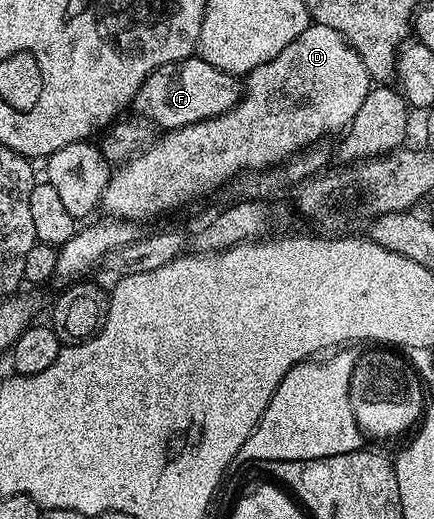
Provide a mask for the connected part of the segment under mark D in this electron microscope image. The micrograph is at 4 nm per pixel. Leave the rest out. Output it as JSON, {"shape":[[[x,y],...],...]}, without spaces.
{"shape":[[[310,23],[272,62],[256,66],[245,77],[242,99],[232,110],[216,118],[201,120],[183,128],[171,128],[161,133],[159,140],[134,153],[129,160],[113,169],[108,186],[102,195],[101,211],[107,217],[131,222],[154,220],[165,212],[174,212],[185,204],[194,204],[217,188],[243,175],[283,164],[289,156],[315,147],[321,136],[341,133],[356,118],[356,110],[372,87],[372,81],[360,54],[346,43],[336,30],[323,24]]]}

